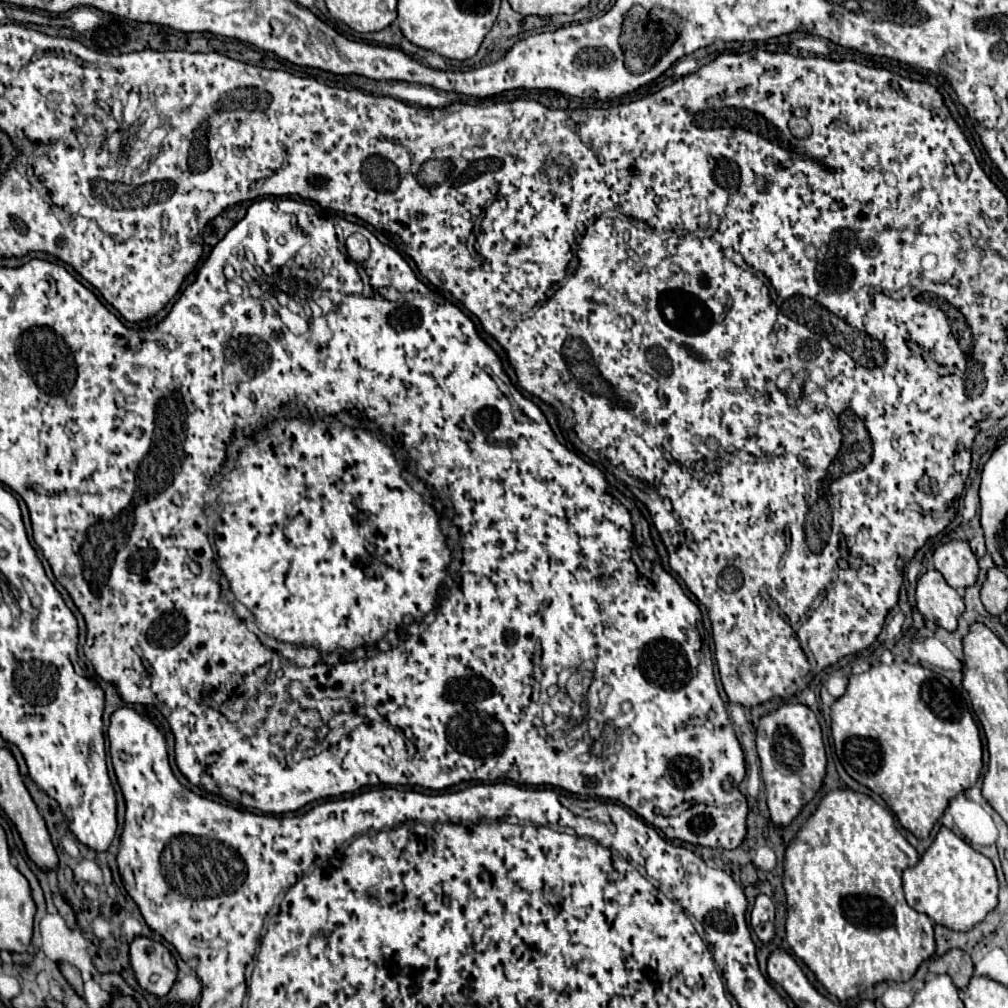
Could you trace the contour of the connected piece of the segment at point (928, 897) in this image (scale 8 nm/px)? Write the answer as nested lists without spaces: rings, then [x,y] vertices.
[[[945,825],[939,827],[935,841],[919,857],[919,863],[903,871],[903,889],[907,903],[915,911],[929,915],[935,923],[953,931],[969,931],[973,925],[981,923],[985,915],[999,903],[999,881],[991,859],[975,851]]]

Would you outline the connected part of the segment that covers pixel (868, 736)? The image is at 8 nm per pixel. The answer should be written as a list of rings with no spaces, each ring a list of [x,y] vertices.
[[[877,665],[865,673],[851,675],[845,695],[831,707],[831,733],[835,753],[845,771],[855,781],[879,793],[899,823],[919,839],[929,837],[933,825],[947,809],[949,799],[975,785],[983,767],[979,729],[961,693],[947,677],[921,665]]]

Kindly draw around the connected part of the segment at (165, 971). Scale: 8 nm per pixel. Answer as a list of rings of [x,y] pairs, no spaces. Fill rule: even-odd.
[[[137,937],[129,947],[129,963],[139,987],[155,997],[167,995],[171,985],[175,983],[177,977],[175,959],[167,947],[163,947],[153,939]],[[153,973],[159,975],[157,983],[149,981]]]

